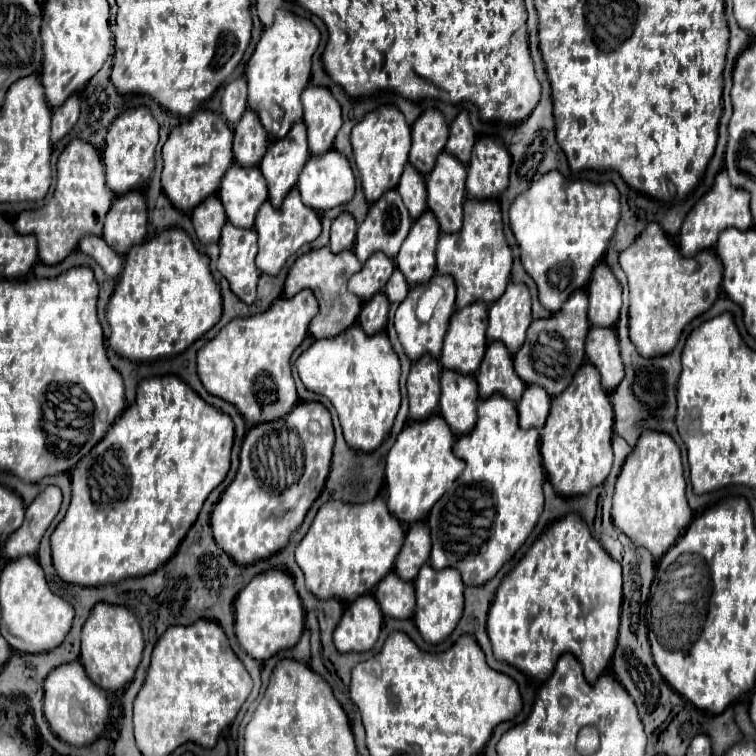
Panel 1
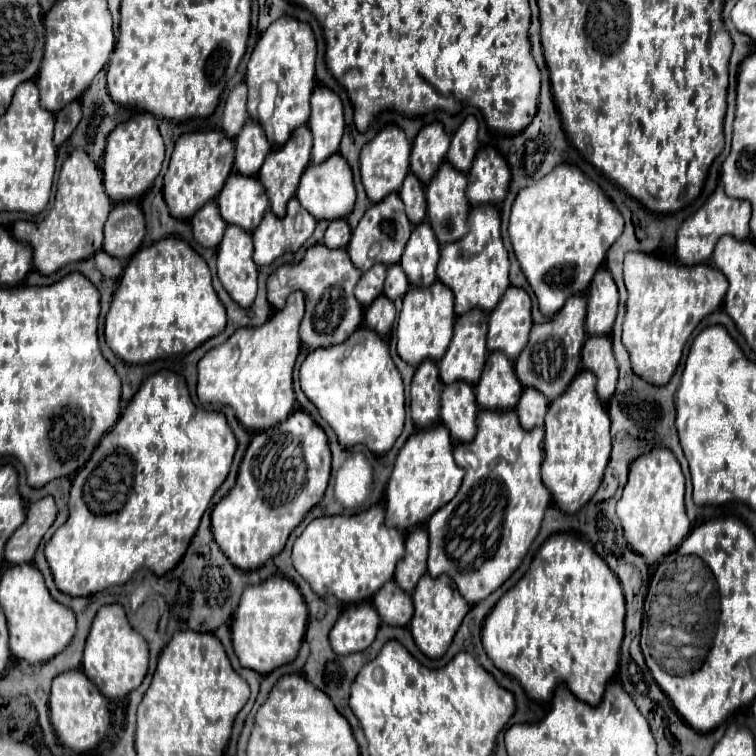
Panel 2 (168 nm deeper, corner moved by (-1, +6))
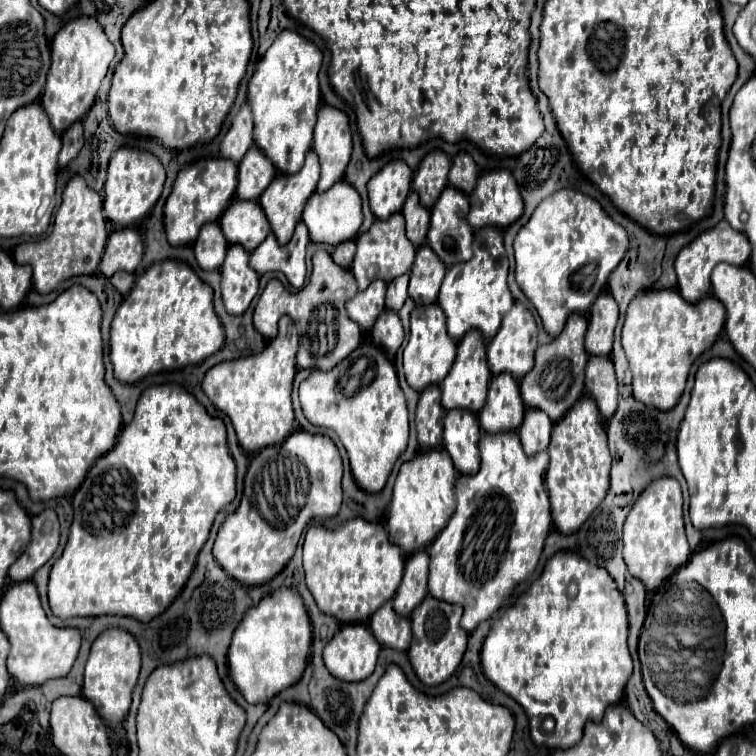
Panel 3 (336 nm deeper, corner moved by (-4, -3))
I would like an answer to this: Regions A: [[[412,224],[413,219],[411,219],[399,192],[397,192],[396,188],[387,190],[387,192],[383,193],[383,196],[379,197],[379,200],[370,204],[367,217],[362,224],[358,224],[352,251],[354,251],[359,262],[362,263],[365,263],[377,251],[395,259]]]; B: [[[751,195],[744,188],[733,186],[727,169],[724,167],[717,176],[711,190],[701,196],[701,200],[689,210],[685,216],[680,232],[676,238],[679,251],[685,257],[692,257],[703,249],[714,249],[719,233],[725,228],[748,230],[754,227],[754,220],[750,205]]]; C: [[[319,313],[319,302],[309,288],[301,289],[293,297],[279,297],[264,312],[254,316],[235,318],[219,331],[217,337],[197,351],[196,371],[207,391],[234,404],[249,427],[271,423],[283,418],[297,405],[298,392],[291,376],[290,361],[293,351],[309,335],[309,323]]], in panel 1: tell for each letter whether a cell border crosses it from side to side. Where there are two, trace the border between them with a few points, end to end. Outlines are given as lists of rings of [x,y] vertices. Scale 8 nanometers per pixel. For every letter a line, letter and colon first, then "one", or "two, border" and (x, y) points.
A: one
B: one
C: one

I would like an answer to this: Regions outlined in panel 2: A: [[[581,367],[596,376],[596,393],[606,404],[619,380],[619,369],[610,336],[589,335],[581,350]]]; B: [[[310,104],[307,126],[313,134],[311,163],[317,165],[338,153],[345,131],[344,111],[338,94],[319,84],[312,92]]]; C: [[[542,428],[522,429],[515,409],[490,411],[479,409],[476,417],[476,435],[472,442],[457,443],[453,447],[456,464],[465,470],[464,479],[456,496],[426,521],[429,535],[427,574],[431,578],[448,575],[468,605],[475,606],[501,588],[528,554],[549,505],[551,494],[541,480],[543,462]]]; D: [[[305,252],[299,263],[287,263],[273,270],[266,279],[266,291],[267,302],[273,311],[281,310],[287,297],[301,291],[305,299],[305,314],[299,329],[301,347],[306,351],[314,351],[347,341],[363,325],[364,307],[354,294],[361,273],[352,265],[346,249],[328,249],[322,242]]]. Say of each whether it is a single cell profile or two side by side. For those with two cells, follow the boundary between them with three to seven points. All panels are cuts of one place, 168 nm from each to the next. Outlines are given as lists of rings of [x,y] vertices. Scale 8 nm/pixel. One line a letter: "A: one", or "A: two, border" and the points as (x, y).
A: one
B: one
C: one
D: one

